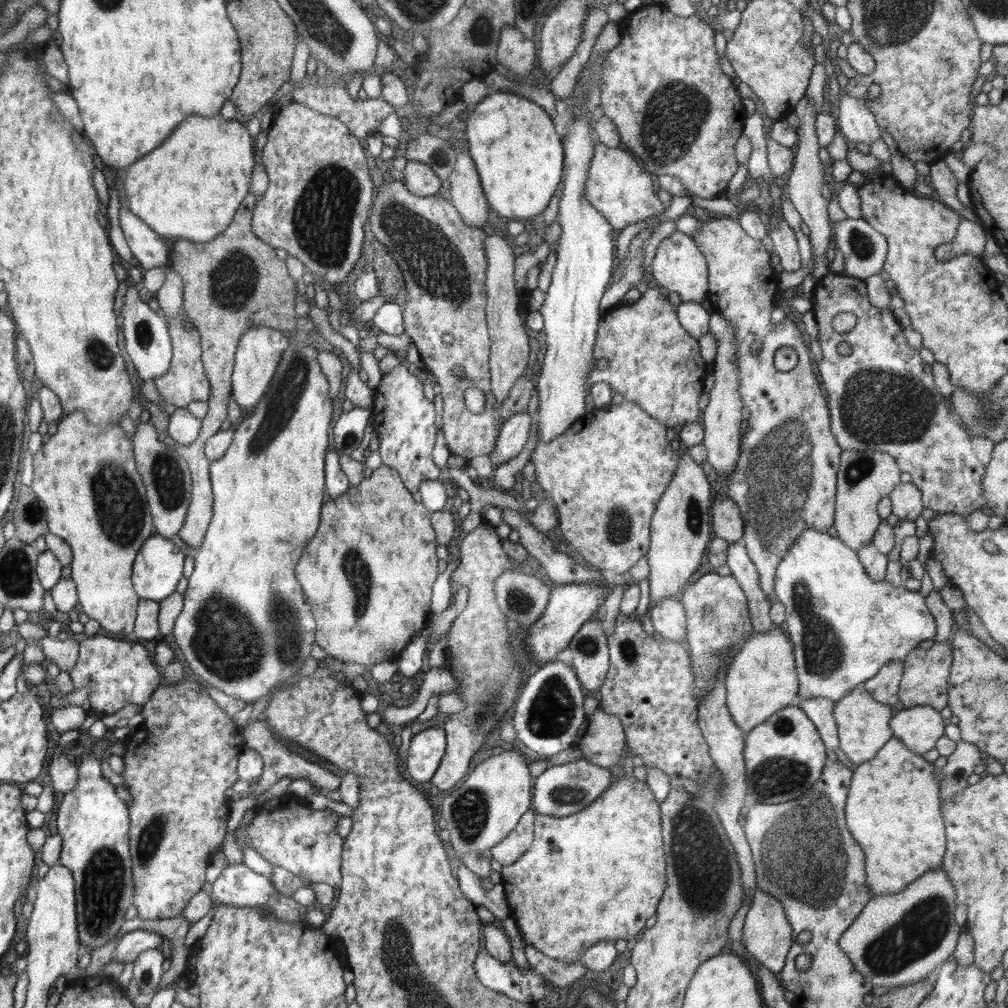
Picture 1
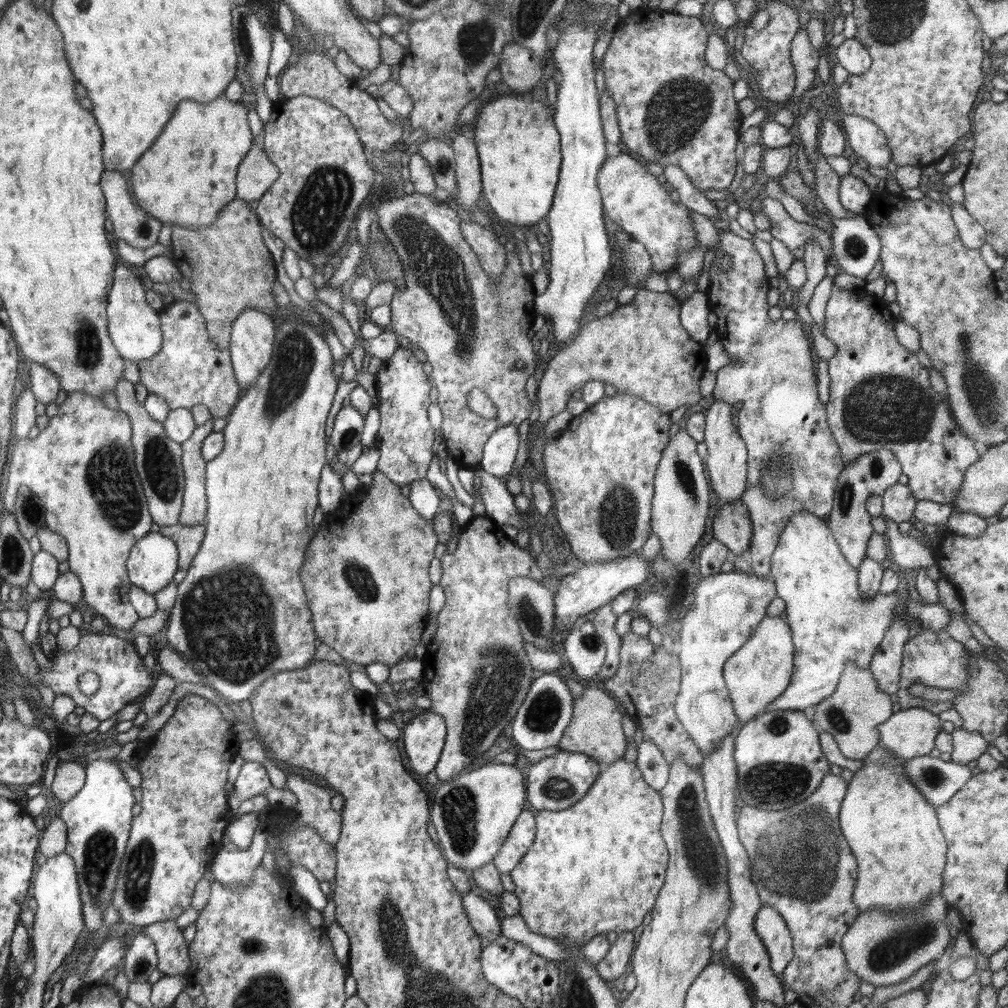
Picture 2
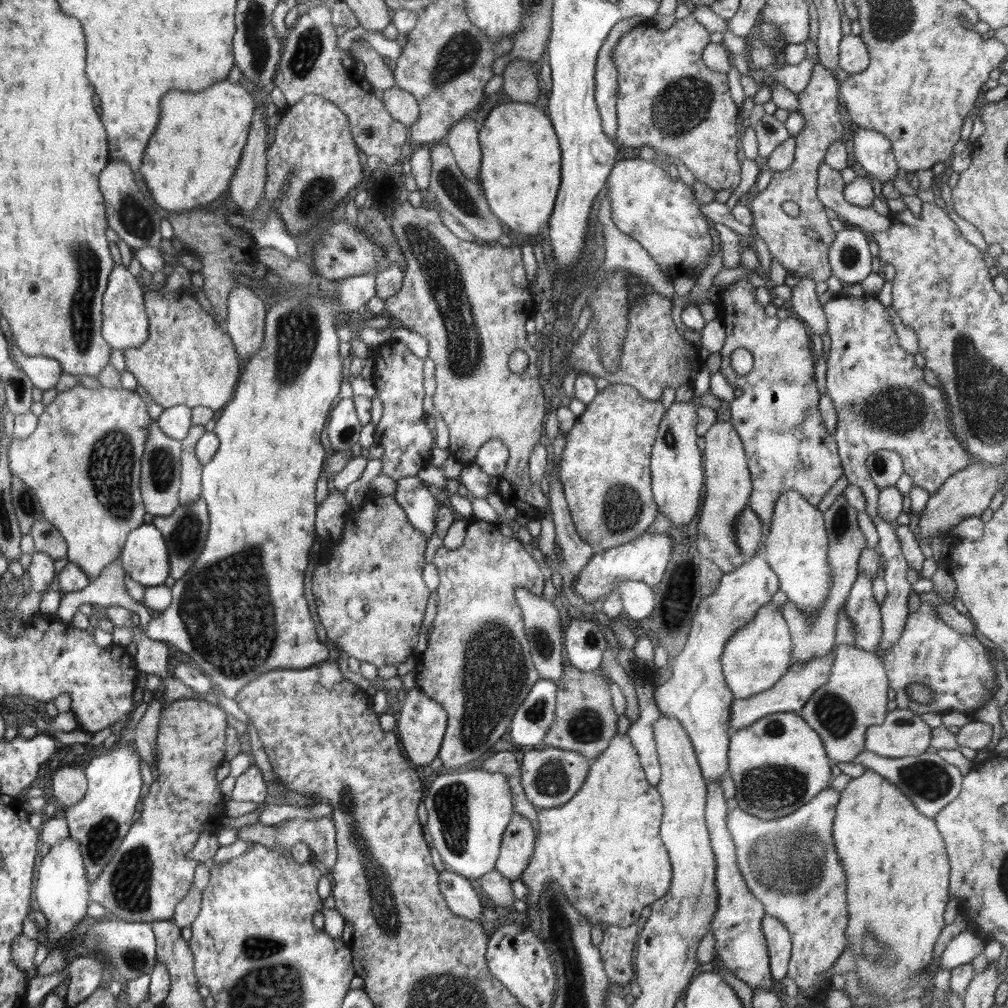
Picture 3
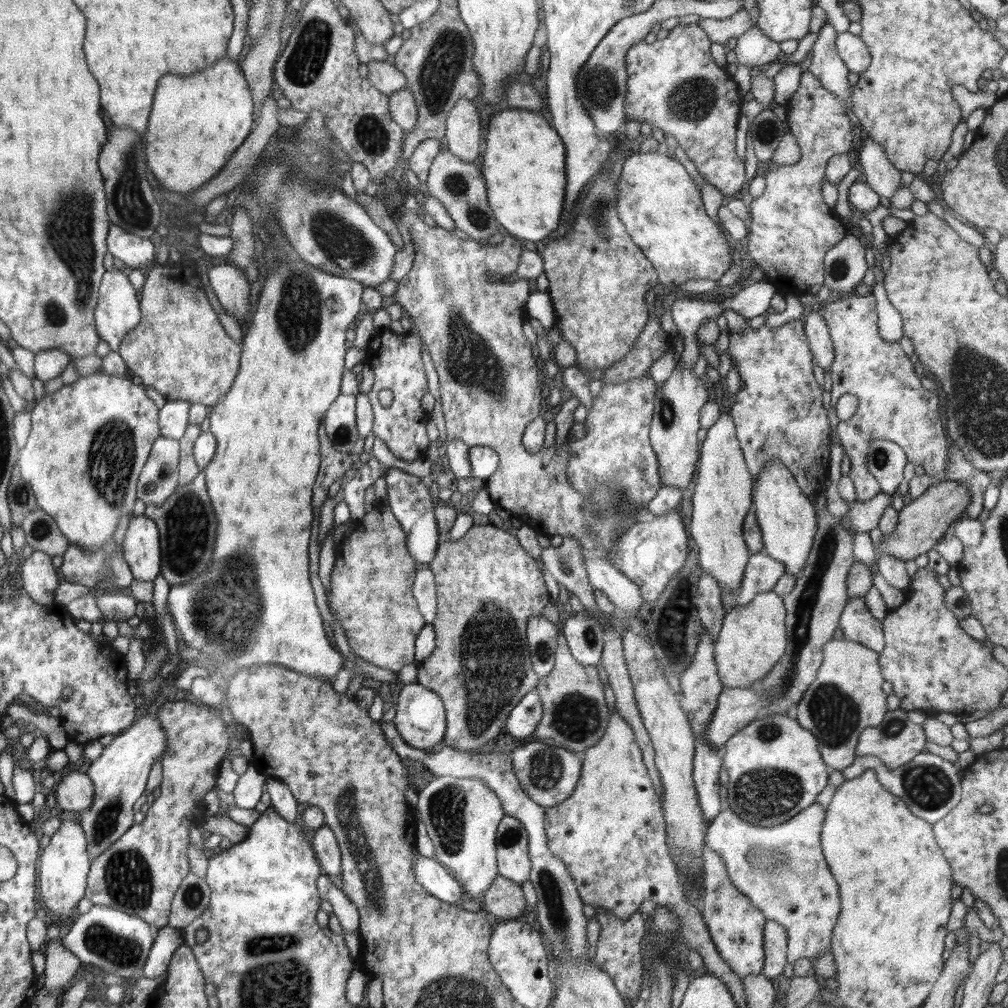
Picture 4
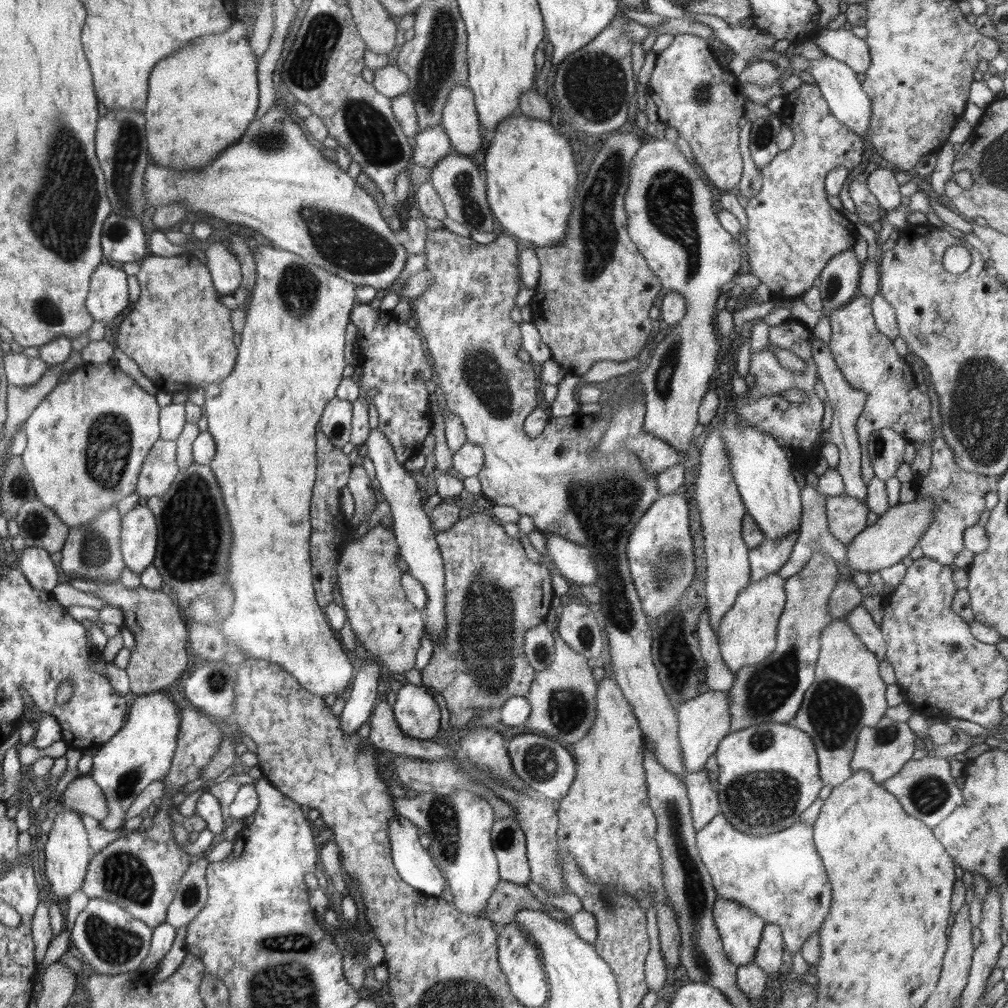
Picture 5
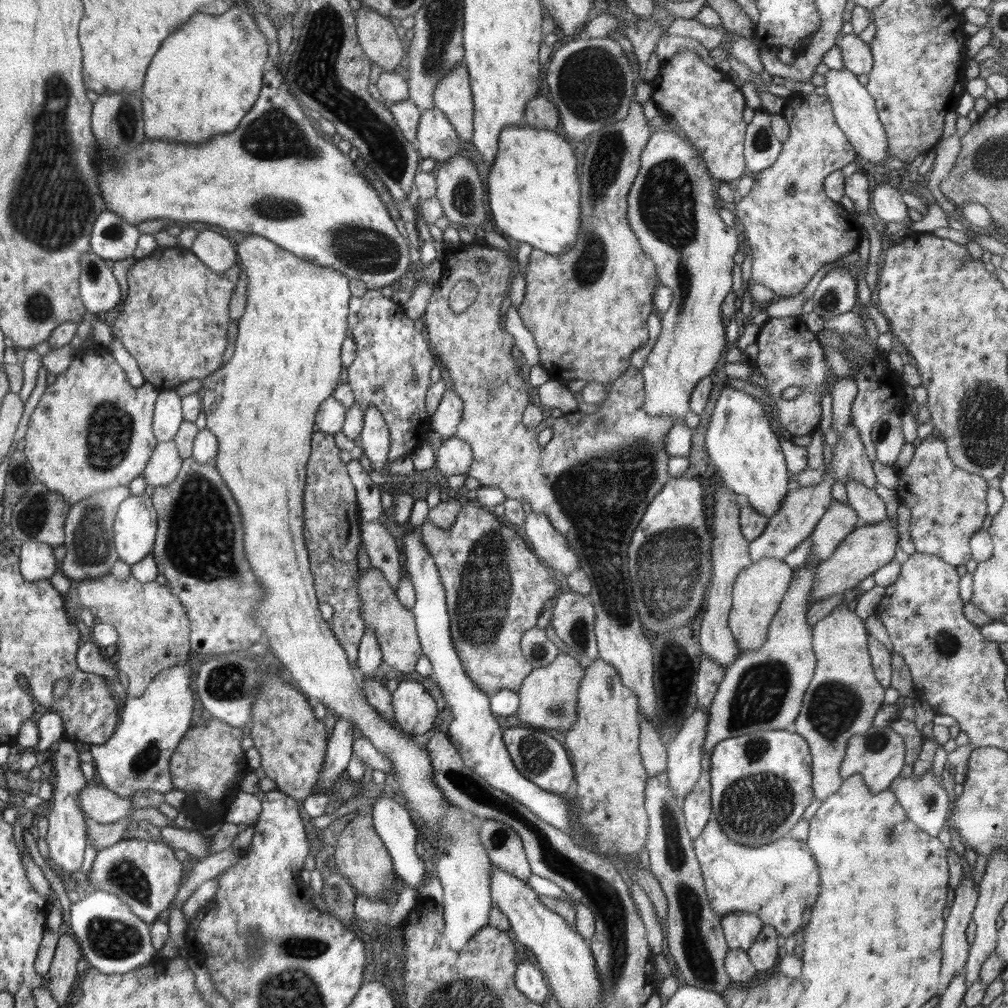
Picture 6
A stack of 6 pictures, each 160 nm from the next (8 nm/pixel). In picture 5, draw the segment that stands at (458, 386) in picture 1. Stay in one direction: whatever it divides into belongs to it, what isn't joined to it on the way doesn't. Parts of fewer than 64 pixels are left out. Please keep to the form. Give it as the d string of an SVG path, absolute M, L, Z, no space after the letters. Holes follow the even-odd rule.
M428 227L423 252L426 255L425 269L430 272L433 281L422 294L414 298L413 309L418 314L417 329L426 340L428 352L432 356L432 367L438 374L438 384L444 392L446 408L460 417L467 441L483 450L484 466L476 476L481 484L481 493L490 498L494 505L513 506L521 515L528 514L538 531L558 534L588 550L599 574L596 585L600 588L602 608L594 612L604 614L600 621L605 626L613 677L624 698L630 703L644 739L653 744L656 760L676 776L685 776L678 736L679 722L650 656L653 636L648 616L637 596L627 560L628 538L634 526L660 496L656 476L647 474L640 459L625 448L607 454L597 452L595 448L607 429L609 414L626 402L627 392L612 405L604 407L599 415L582 416L579 413L572 419L550 417L540 436L530 438L525 433L523 424L537 407L537 379L531 363L522 361L516 355L522 346L522 337L520 327L510 318L516 296L523 287L516 241L506 234L484 245L474 241L472 237L460 236L449 229Z

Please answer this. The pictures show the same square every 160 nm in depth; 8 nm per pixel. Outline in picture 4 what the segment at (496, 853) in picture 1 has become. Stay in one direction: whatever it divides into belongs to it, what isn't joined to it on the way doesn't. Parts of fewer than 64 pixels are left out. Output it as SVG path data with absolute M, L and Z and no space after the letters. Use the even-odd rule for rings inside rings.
M508 815L497 828L497 869L500 876L512 882L523 884L529 880L531 860L529 859L528 833L524 825Z

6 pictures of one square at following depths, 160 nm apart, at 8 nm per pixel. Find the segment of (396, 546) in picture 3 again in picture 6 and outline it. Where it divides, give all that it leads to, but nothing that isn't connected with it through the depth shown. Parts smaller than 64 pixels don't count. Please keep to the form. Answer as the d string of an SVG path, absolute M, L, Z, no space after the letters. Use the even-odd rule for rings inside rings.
M370 565L368 569L360 570L357 577L358 597L362 603L361 617L365 626L369 626L375 632L384 662L394 671L402 674L414 672L417 661L423 654L423 648L417 635L413 612L402 606L397 592L388 586L388 582L379 568Z

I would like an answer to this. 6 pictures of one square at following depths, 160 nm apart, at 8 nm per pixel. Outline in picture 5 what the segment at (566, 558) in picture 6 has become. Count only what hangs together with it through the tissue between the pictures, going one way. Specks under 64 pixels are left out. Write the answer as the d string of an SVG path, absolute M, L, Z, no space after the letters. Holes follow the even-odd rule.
M542 534L546 540L548 559L551 561L551 565L558 568L564 579L577 585L596 585L598 583L597 566L592 562L586 548L582 548L558 534Z

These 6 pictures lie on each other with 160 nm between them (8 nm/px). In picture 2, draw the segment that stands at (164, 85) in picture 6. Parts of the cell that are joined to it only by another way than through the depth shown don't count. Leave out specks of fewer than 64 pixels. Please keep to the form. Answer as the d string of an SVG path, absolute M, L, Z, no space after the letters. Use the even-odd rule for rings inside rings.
M224 94L210 103L202 104L192 100L180 102L174 116L166 123L162 134L158 135L152 146L130 170L135 204L145 210L146 214L159 220L161 224L177 224L190 230L210 226L218 218L218 213L237 197L238 167L253 145L254 136L250 132L247 119L251 105L244 101L230 102Z

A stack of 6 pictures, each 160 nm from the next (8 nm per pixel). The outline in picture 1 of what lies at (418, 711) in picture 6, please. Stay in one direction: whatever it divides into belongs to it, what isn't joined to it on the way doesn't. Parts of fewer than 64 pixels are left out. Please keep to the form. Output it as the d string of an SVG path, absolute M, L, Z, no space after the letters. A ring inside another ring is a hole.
M443 728L422 729L412 737L408 749L406 770L410 778L418 782L429 782L438 770L446 748Z

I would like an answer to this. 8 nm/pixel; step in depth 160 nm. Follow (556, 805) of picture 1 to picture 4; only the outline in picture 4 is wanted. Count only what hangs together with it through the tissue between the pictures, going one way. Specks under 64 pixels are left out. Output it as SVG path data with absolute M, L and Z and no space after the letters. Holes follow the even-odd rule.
M538 740L514 748L510 757L522 790L540 806L553 807L565 802L572 795L581 775L582 762L575 753L564 748L548 746Z

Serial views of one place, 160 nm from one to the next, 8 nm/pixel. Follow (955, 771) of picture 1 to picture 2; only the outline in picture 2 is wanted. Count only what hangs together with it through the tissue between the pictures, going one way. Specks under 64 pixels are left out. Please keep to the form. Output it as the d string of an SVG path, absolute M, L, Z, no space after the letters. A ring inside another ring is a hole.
M954 727L951 735L953 738L951 761L954 764L967 765L972 760L980 758L989 745L980 733L970 732L960 727Z

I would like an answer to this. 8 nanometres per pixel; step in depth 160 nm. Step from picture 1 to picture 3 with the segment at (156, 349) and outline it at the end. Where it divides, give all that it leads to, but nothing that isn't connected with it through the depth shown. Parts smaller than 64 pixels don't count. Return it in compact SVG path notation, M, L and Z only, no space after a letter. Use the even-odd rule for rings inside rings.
M113 265L109 274L107 289L103 294L101 333L111 349L123 350L142 346L149 331L148 316L145 312L145 291L139 278L124 265Z

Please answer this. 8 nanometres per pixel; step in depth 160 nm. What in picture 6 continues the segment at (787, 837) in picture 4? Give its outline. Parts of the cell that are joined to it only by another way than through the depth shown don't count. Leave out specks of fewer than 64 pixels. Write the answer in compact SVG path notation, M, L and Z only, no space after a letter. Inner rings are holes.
M710 819L698 838L693 840L693 847L701 866L710 906L718 916L722 918L725 914L735 912L755 914L764 925L773 926L777 934L784 938L798 935L804 922L802 914L816 902L820 888L818 865L807 843L794 838L780 838L778 842L759 847L739 845L727 837L716 819Z

